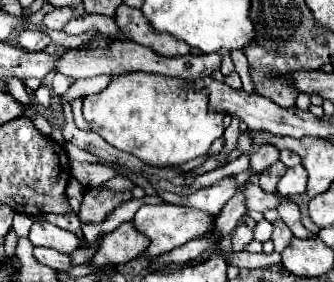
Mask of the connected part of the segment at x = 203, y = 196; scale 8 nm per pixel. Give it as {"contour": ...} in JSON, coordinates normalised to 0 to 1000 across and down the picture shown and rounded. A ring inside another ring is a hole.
{"contour":[[[671,631],[671,638],[647,645],[641,660],[599,667],[593,681],[581,681],[569,695],[533,695],[515,681],[479,681],[479,695],[509,723],[569,730],[569,738],[587,738],[587,745],[647,766],[647,759],[659,759],[665,730],[701,695],[701,645],[689,631]]]}

